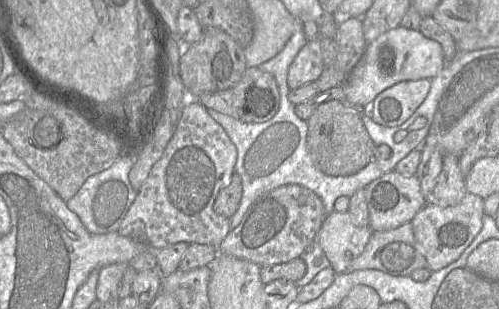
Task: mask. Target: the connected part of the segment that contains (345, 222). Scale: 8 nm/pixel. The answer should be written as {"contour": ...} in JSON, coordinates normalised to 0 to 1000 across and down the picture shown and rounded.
{"contour":[[[667,683],[647,715],[637,786],[669,880],[683,887],[723,825],[745,754],[741,731],[713,728],[697,683]]]}

